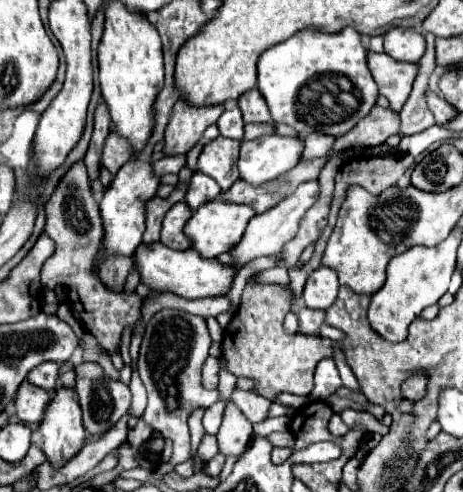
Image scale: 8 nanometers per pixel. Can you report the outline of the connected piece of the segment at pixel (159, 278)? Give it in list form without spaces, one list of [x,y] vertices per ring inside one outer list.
[[[154,243],[154,245],[140,245],[134,255],[138,259],[140,279],[142,283],[150,285],[152,291],[170,291],[186,299],[204,299],[228,295],[232,287],[234,267],[222,265],[218,259],[206,259],[192,249],[176,251],[162,243]]]

